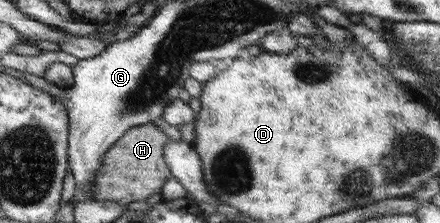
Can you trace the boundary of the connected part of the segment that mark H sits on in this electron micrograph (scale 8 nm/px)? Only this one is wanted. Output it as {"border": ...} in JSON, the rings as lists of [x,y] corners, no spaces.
{"border":[[[153,122],[131,128],[107,155],[103,157],[103,167],[95,176],[95,200],[114,201],[128,206],[134,201],[145,201],[147,197],[160,193],[165,181],[171,177],[171,168],[165,160],[165,146],[171,141]]]}

